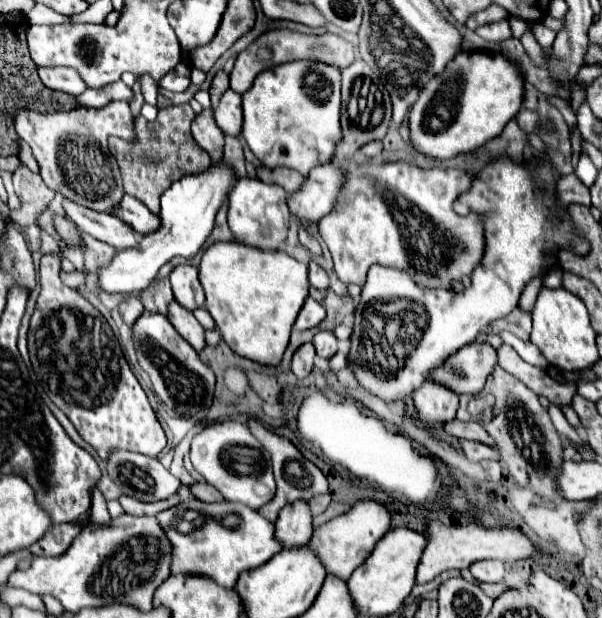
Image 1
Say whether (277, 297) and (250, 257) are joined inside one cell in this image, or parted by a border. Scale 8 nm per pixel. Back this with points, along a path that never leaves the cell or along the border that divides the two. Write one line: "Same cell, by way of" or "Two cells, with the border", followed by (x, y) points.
Same cell, by way of (256, 279)

